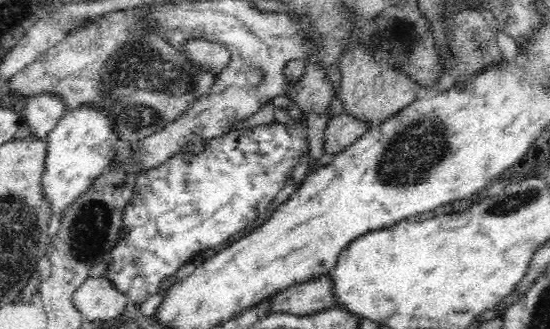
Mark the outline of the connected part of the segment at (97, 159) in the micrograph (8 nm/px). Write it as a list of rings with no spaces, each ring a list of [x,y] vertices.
[[[77,106],[75,110],[66,110],[61,120],[49,132],[47,139],[47,150],[45,166],[42,176],[42,187],[45,193],[45,199],[51,206],[52,217],[51,228],[49,228],[49,236],[55,236],[59,230],[59,222],[63,218],[63,212],[74,204],[81,196],[89,190],[89,186],[95,182],[95,178],[112,164],[114,149],[116,142],[119,140],[116,130],[114,129],[114,118],[112,114],[108,114],[102,108],[96,106]]]

